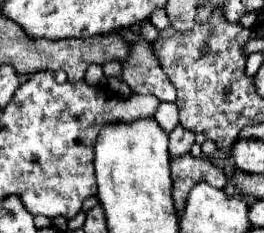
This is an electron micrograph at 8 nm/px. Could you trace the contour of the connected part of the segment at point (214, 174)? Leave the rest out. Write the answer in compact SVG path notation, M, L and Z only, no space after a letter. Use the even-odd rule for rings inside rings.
M190 153L182 157L170 157L170 171L172 171L172 199L178 211L184 209L186 195L194 183L204 179L206 183L218 189L222 189L228 183L226 175L216 165Z

